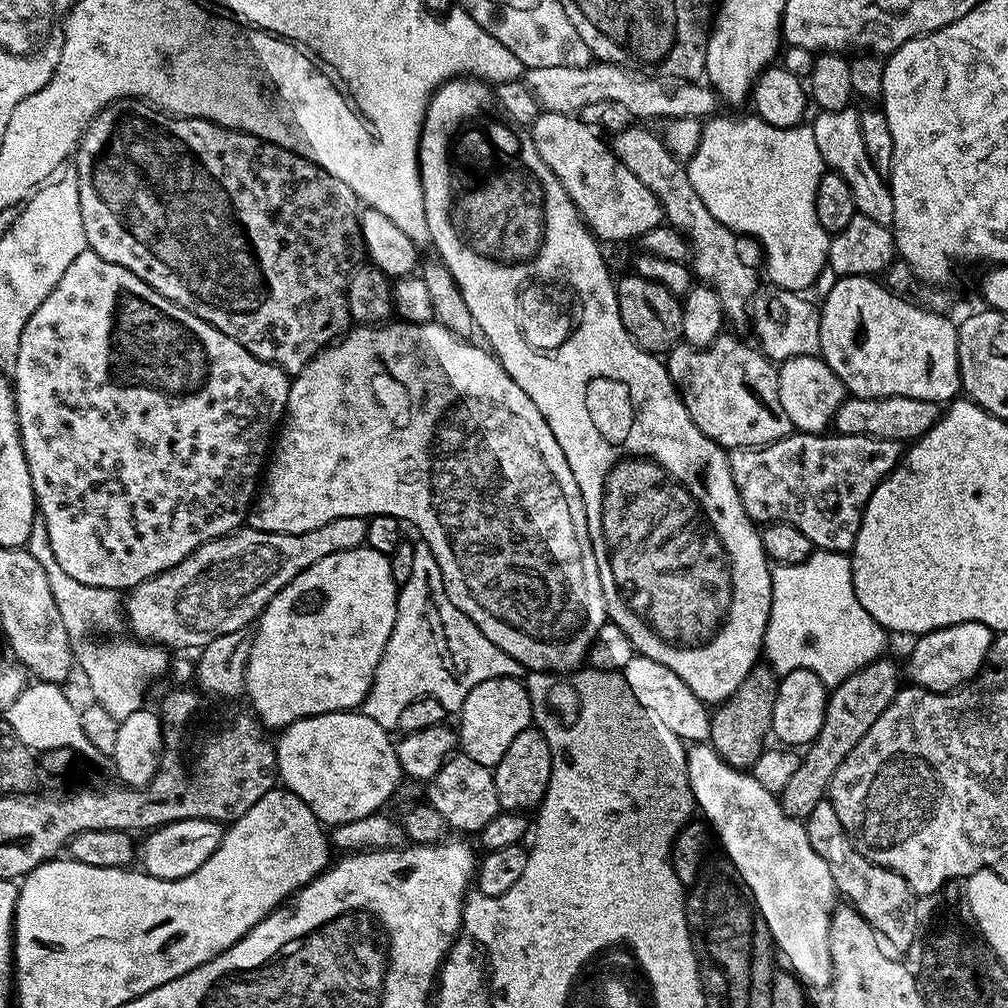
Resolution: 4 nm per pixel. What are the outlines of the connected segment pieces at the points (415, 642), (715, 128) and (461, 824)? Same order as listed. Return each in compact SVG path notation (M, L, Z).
M416 542L412 544L412 549L414 566L410 570L410 578L406 578L406 582L398 588L394 630L386 642L386 650L382 650L378 670L362 705L363 713L387 730L398 729L398 714L402 714L403 708L410 706L410 702L418 698L438 698L445 713L456 714L470 690L480 682L498 678L519 680L526 672L518 661L506 654L506 650L498 650L498 646L494 646L494 642L490 642L490 638L486 638L482 630L478 630L478 626L474 626L474 622L470 622L470 618L466 618L466 614L462 614L462 610L454 606L454 602L450 602L446 586L442 582L442 570L438 570L438 558L434 558L430 546Z
M716 114L711 117L700 129L700 142L698 150L694 155L687 157L686 167L688 177L690 178L690 186L694 186L694 194L698 194L698 198L702 198L702 202L706 205L706 210L710 210L710 214L714 214L714 218L718 222L722 222L722 226L726 226L731 232L736 233L741 238L753 236L760 243L760 248L764 251L764 264L768 267L768 276L773 285L777 288L785 288L791 292L803 293L804 288L808 288L820 276L820 271L825 271L828 263L828 242L830 239L829 232L824 229L822 222L818 222L818 210L816 209L816 195L818 194L818 182L823 178L826 171L826 165L822 154L818 150L818 142L814 139L814 130L807 124L797 124L794 128L779 128L778 126L770 126L764 120L755 114L744 116L741 120L735 120L732 116L720 116Z
M453 754L437 770L436 775L427 781L427 803L432 804L434 810L438 810L438 814L442 814L442 818L446 818L449 829L456 831L457 828L460 831L457 833L460 834L468 834L464 832L479 834L482 826L486 826L486 822L490 822L490 818L494 818L502 811L492 774L493 769L474 762L473 759L463 754Z

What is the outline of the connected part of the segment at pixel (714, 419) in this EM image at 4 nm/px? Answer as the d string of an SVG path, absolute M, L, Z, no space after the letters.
M721 334L709 348L695 348L692 344L681 342L666 353L668 373L690 418L694 418L694 426L698 426L698 430L702 430L706 438L718 442L726 450L765 448L768 444L791 436L794 431L792 423L790 418L786 418L782 398L778 398L777 365L769 360L759 347L751 343L748 345L746 341L728 335Z

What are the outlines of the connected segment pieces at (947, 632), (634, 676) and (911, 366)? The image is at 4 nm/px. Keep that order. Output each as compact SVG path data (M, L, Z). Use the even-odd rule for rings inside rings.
M962 622L926 632L913 643L916 645L908 656L908 668L906 664L907 679L909 676L915 687L925 688L927 692L953 692L980 673L993 639L992 629L982 622Z
M634 654L622 670L622 675L624 683L630 688L632 699L650 713L654 720L669 727L676 737L687 743L705 743L708 740L711 713L674 670L654 659Z
M842 276L835 281L837 284L828 292L824 304L820 308L820 350L819 355L838 374L838 378L844 384L845 389L852 396L862 398L890 398L891 396L901 396L902 398L922 398L938 405L951 402L957 399L961 391L960 371L958 370L958 338L956 337L958 328L955 323L951 324L949 318L943 312L933 312L927 306L919 308L916 304L911 304L908 298L897 294L891 288L885 286L879 279L870 276Z

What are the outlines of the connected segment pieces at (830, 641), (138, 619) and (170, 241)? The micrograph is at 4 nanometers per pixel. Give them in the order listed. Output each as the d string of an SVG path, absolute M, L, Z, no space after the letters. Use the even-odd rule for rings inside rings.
M816 550L802 562L797 564L776 564L772 568L772 601L770 602L770 618L764 635L763 655L766 657L768 667L772 668L776 673L783 674L790 670L814 670L814 674L818 674L818 678L822 678L822 682L829 690L837 688L839 684L846 682L858 669L866 667L870 662L879 660L885 655L884 636L886 637L886 629L864 609L862 602L858 602L856 591L854 590L854 582L852 581L851 555L843 552Z
M347 516L334 518L326 522L326 526L318 526L314 530L306 530L302 534L289 532L260 532L251 526L241 526L226 536L219 536L206 542L196 551L190 553L178 566L142 582L137 588L127 593L128 601L123 601L122 608L128 611L128 624L137 641L158 644L165 649L194 648L201 650L214 638L234 631L247 629L271 602L274 594L278 594L302 570L314 566L314 562L322 562L330 554L338 554L342 550L354 550L364 544L368 520L363 516Z
M129 98L126 100L116 100L113 104L109 104L81 132L80 142L76 146L74 157L74 178L78 182L78 206L82 210L82 230L86 230L86 242L90 251L102 258L106 258L106 262L114 262L118 266L130 270L135 276L142 278L142 282L146 282L158 294L162 294L162 298L166 298L170 302L182 306L182 310L190 310L190 314L202 318L202 322L206 322L210 326L222 330L222 334L234 338L234 342L238 342L246 350L250 350L250 354L254 354L254 358L258 358L262 362L270 362L282 369L283 372L295 374L301 372L329 344L339 340L345 332L349 331L348 277L352 269L361 263L362 257L365 255L364 239L360 237L358 201L354 190L350 190L350 186L346 186L346 182L338 182L338 178L334 178L334 174L326 174L326 170L322 170L314 162L302 158L282 146L271 144L269 140L252 136L248 132L239 132L236 128L223 128L220 124L215 124L209 120L199 120L193 116L174 116L143 100Z

